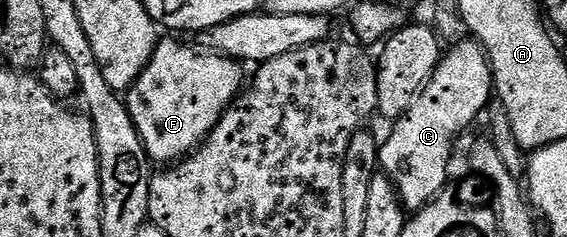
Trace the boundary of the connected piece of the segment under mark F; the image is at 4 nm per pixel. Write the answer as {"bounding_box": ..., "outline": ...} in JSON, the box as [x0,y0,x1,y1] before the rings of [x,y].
{"bounding_box":[127,41,246,164],"outline":[[[158,41],[147,68],[127,92],[131,120],[149,153],[150,163],[176,164],[188,158],[243,89],[246,78],[242,63],[194,46]]]}

